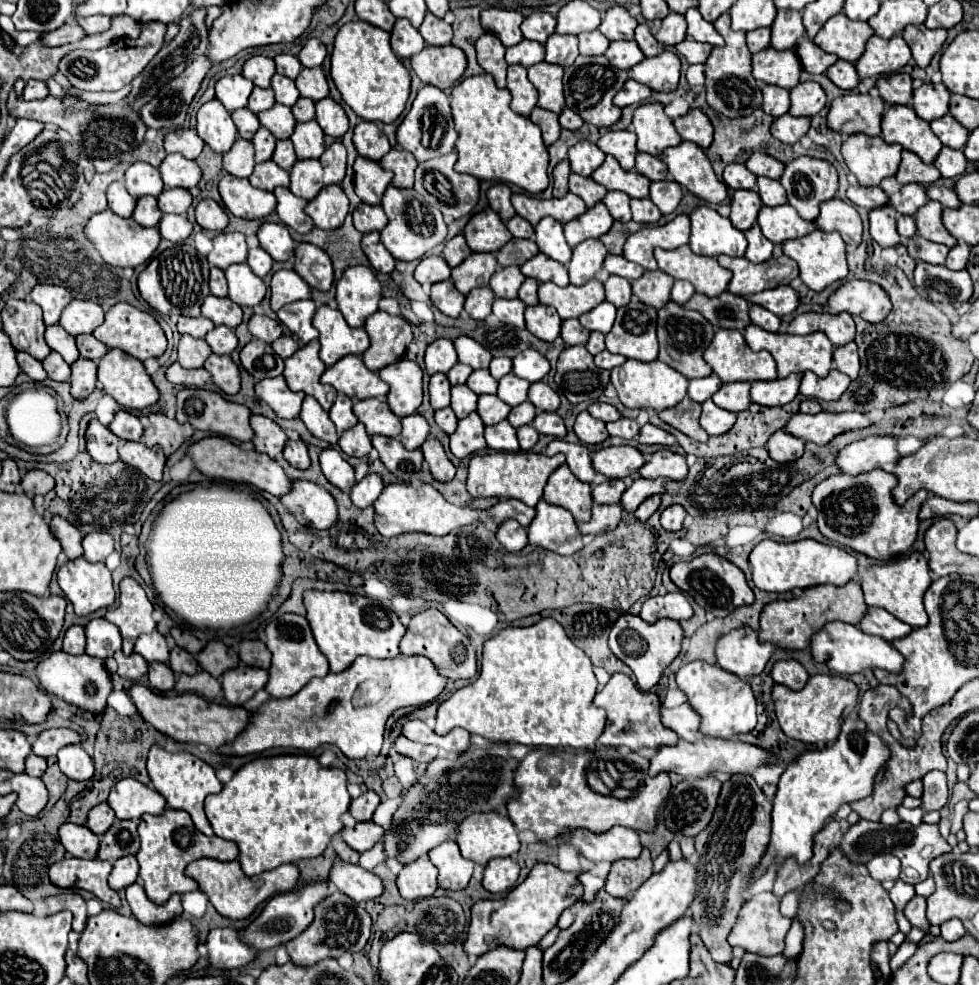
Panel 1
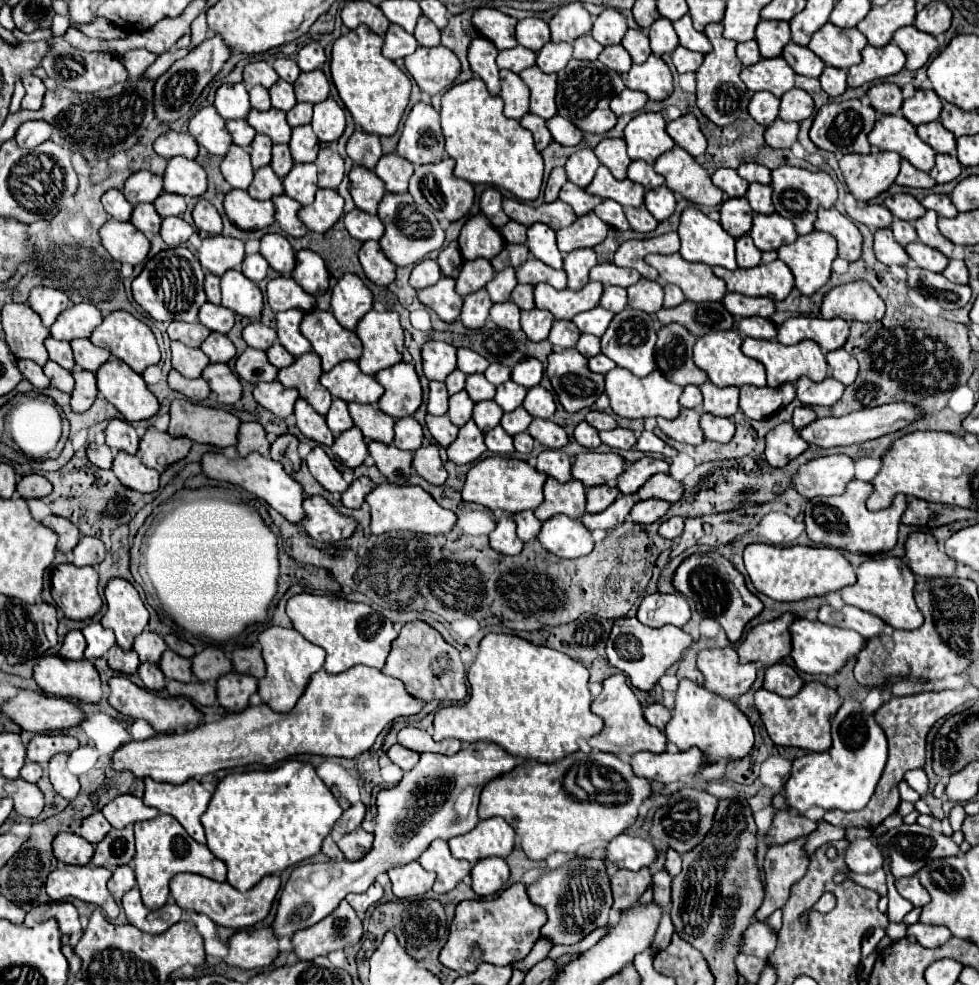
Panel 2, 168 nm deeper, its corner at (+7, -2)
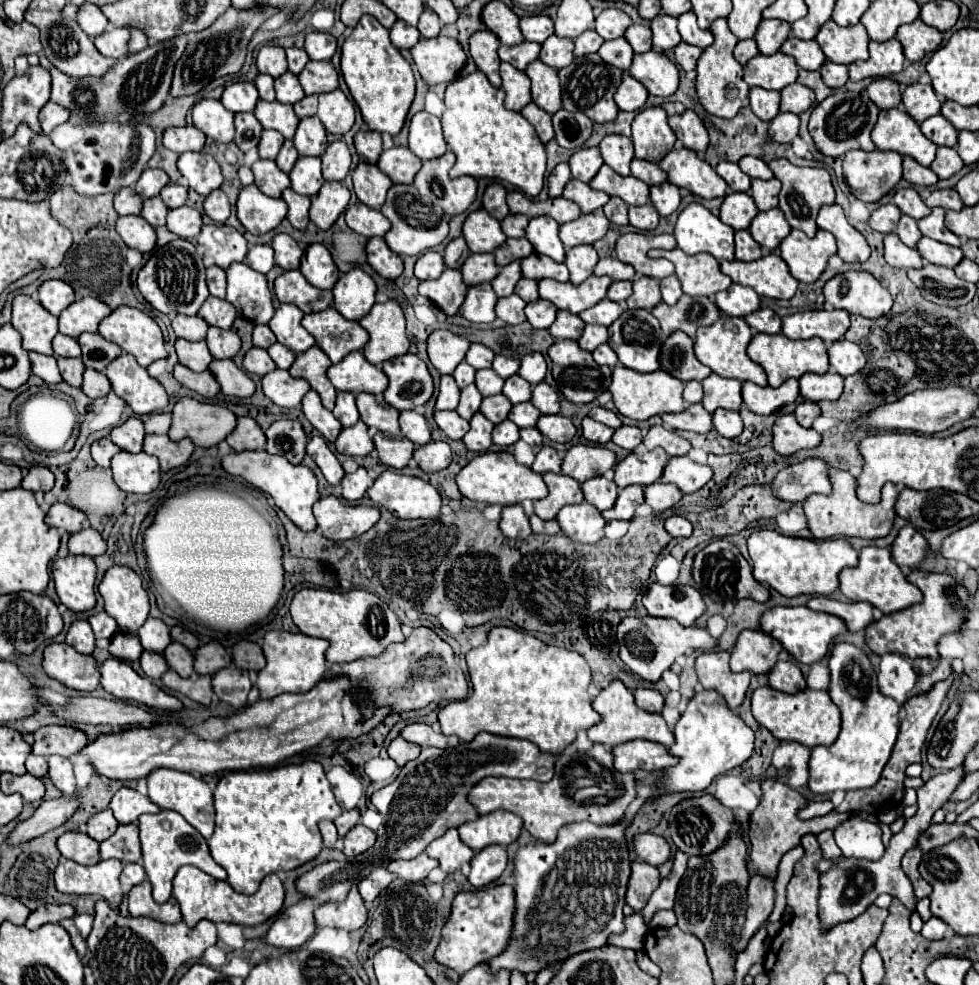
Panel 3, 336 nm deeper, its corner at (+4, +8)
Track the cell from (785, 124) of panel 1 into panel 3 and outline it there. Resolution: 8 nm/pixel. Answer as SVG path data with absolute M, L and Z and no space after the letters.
M778 113L770 121L770 137L776 143L790 143L798 135L800 119L794 113Z

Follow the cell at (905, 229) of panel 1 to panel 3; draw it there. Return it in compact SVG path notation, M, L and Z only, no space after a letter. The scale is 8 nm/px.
M902 215L902 219L898 221L896 233L902 239L902 243L906 243L908 247L916 247L918 239L922 237L922 233L918 229L918 221L914 217L910 217L910 215Z

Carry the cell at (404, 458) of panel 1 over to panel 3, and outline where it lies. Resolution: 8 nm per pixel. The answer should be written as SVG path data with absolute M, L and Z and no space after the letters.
M376 433L374 443L380 455L380 461L394 469L404 469L414 453L414 443L406 437L390 437L386 433Z

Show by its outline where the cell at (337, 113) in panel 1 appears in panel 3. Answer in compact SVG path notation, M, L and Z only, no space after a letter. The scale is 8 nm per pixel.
M340 89L322 93L320 107L318 107L318 119L322 121L328 133L344 135L354 125L354 105Z

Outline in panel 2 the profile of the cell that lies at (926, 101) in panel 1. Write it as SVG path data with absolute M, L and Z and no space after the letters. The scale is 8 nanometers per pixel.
M915 91L911 99L903 101L903 117L911 125L923 125L939 119L941 113L941 99L937 97L935 91Z

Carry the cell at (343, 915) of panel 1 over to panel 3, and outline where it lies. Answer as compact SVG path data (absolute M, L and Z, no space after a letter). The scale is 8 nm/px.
M350 889L344 903L324 903L314 911L316 927L334 927L344 931L356 931L366 923L366 907L356 889Z

